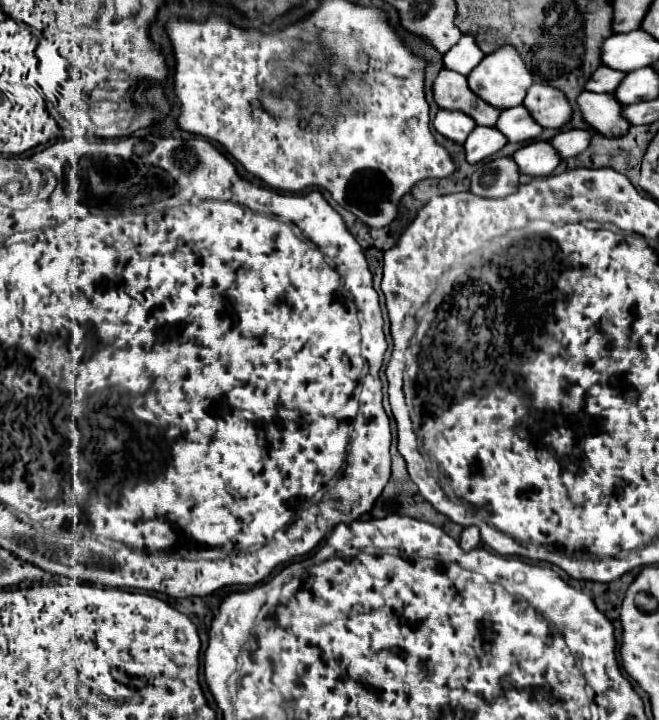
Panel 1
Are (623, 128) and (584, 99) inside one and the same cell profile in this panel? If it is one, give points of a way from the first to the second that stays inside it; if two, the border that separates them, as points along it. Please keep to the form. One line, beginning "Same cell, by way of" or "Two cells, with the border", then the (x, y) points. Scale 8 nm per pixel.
Same cell, by way of (606, 111)

